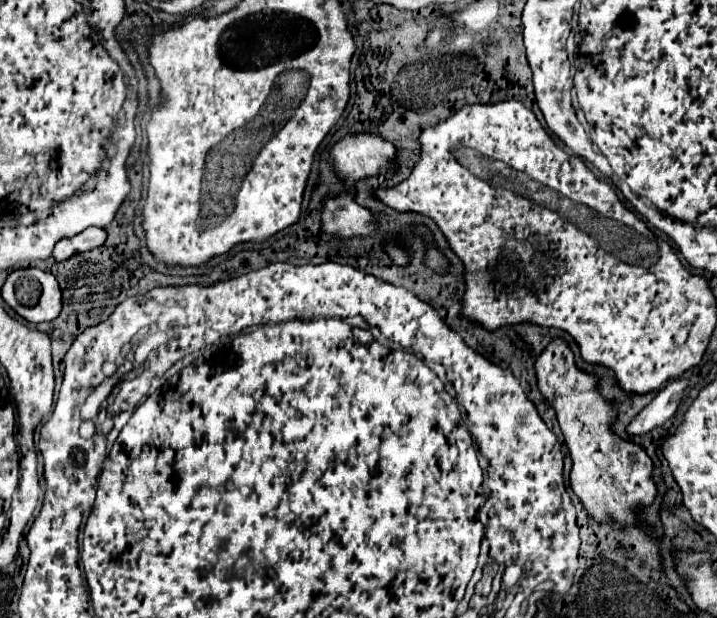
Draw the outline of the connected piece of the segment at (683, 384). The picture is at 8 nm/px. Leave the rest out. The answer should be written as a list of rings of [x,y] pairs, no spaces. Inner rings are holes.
[[[675,379],[675,381],[671,381],[665,389],[661,389],[661,391],[657,393],[657,397],[655,397],[645,409],[629,423],[627,433],[629,433],[629,435],[643,435],[643,433],[647,433],[647,431],[651,431],[651,429],[663,425],[665,421],[669,421],[669,419],[675,415],[679,403],[681,403],[681,395],[683,395],[683,391],[687,389],[687,385],[689,385],[687,379]]]

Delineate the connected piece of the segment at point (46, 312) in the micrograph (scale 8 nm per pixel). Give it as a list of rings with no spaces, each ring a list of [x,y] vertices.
[[[33,267],[13,271],[3,285],[1,297],[29,323],[53,321],[63,309],[55,275]]]

